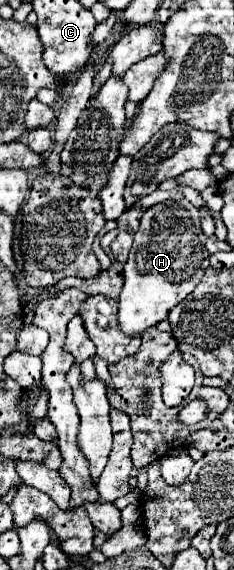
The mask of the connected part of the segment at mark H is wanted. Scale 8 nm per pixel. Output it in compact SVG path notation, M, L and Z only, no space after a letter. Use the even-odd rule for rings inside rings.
M188 199L164 201L144 213L124 265L124 287L118 299L118 321L124 335L142 337L150 327L168 319L170 309L194 291L210 265L204 241L206 235L200 229L198 209Z

